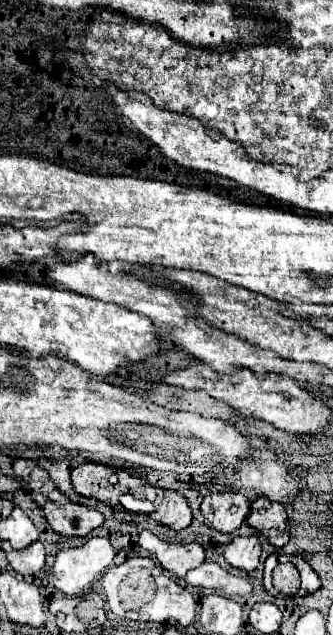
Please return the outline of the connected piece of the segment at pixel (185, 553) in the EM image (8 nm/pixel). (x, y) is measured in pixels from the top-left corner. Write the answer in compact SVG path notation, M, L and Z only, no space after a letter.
M150 531L140 533L140 547L150 551L152 557L170 573L184 579L186 573L194 567L200 567L204 563L204 547L198 543L188 545L172 545L166 541L160 541Z

